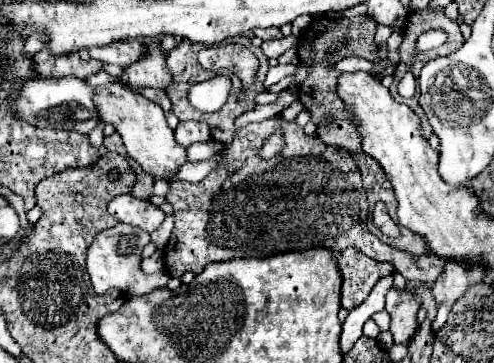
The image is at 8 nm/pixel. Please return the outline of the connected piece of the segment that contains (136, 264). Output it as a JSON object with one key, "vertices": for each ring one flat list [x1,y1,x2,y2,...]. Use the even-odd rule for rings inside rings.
{"vertices":[[122,223,118,227,110,227,110,229,97,234,92,245,88,247,88,253,86,253,86,269,88,269,88,275,92,279,94,291,98,295,104,295,108,289,116,287,127,296,141,296,158,289,158,287,164,287,166,281,170,279,170,277,166,277,164,271,158,271,154,275,144,275,140,271,142,261,140,251,148,243,150,243,150,233,146,233,142,229,134,229,130,225,122,225]]}

